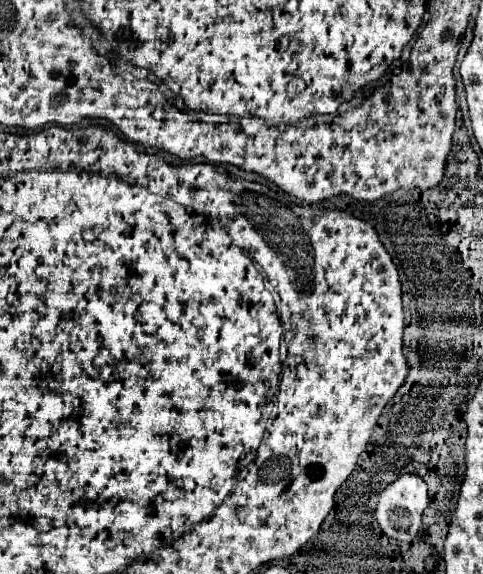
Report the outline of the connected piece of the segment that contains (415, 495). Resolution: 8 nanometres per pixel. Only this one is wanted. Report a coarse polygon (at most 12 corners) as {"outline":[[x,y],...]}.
{"outline":[[405,472],[379,494],[385,536],[411,542],[429,502],[427,484]]}

